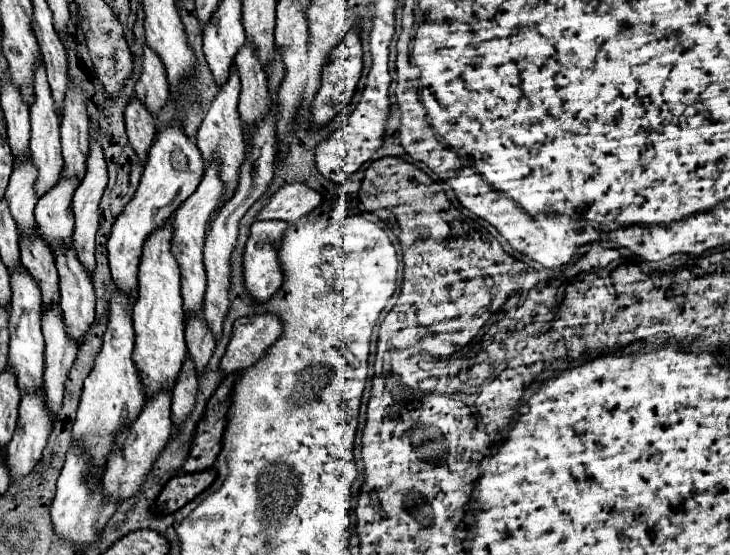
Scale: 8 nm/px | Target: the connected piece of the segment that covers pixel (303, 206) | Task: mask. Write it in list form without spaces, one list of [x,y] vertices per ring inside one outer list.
[[[291,183],[281,187],[269,205],[259,213],[257,219],[269,221],[269,219],[281,219],[281,221],[297,221],[317,209],[321,205],[323,197],[315,189],[303,185],[303,183]]]

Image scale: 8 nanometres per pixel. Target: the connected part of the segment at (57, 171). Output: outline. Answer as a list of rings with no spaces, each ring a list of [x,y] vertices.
[[[43,63],[35,67],[35,101],[31,105],[31,157],[35,159],[35,167],[39,167],[39,183],[35,183],[35,191],[39,191],[39,195],[45,195],[47,191],[51,191],[55,179],[59,179],[63,171],[63,157],[59,141],[59,117],[53,107],[53,97]]]

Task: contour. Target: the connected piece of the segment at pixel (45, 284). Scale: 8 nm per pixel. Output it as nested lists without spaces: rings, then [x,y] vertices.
[[[35,235],[33,239],[21,237],[21,263],[23,267],[27,267],[27,271],[31,271],[33,279],[43,291],[43,311],[59,303],[55,257],[39,235]]]

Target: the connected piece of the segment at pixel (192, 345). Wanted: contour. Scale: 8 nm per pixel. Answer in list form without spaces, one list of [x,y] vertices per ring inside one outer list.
[[[195,315],[187,321],[185,343],[191,359],[195,359],[195,369],[199,371],[199,375],[203,375],[205,365],[209,363],[215,349],[215,337],[207,329],[207,323],[203,321],[201,315]]]

